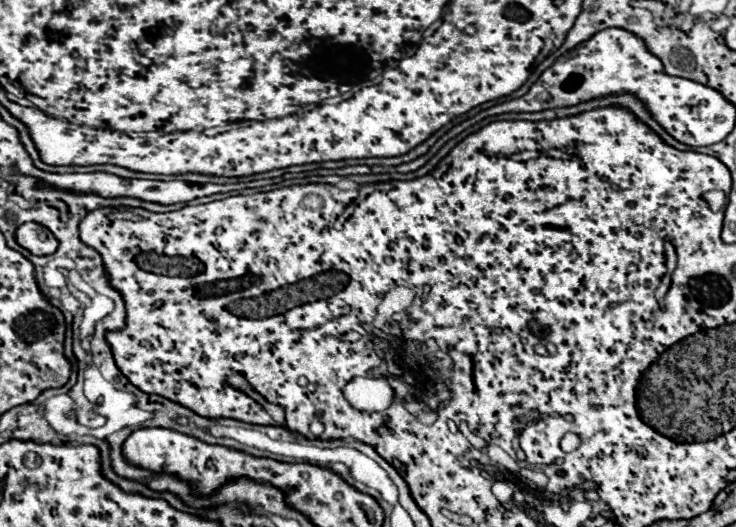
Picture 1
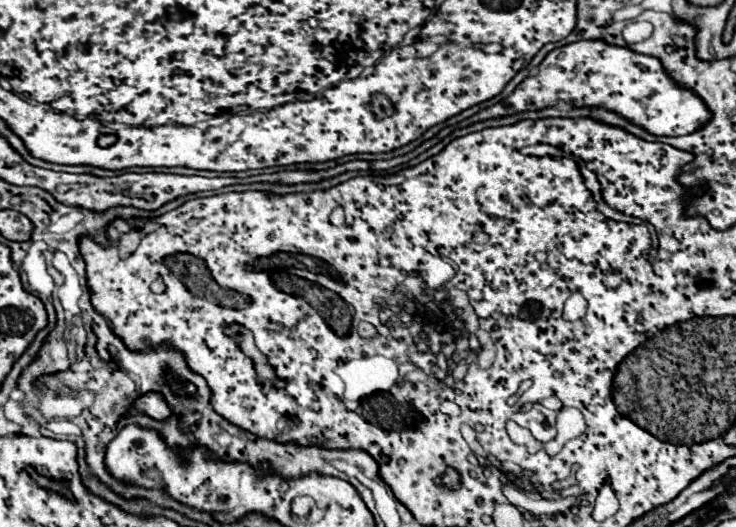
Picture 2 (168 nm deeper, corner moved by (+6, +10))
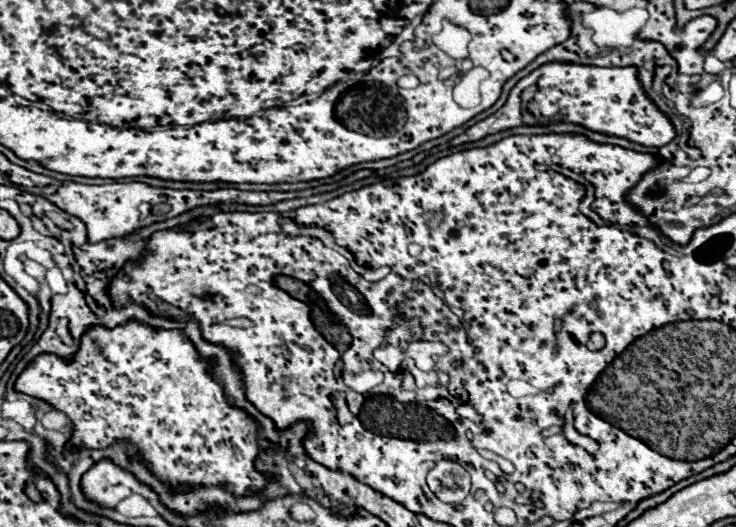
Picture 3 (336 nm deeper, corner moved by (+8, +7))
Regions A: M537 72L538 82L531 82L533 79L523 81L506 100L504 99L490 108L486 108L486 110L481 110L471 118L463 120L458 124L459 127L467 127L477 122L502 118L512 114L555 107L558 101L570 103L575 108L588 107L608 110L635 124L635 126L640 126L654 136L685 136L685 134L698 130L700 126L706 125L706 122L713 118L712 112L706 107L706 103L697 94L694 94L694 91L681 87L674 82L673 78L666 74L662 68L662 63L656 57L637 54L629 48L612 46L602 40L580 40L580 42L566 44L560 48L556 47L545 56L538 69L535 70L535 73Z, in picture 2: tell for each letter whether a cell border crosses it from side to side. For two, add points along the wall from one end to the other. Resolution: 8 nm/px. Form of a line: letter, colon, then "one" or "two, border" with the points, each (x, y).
A: one

